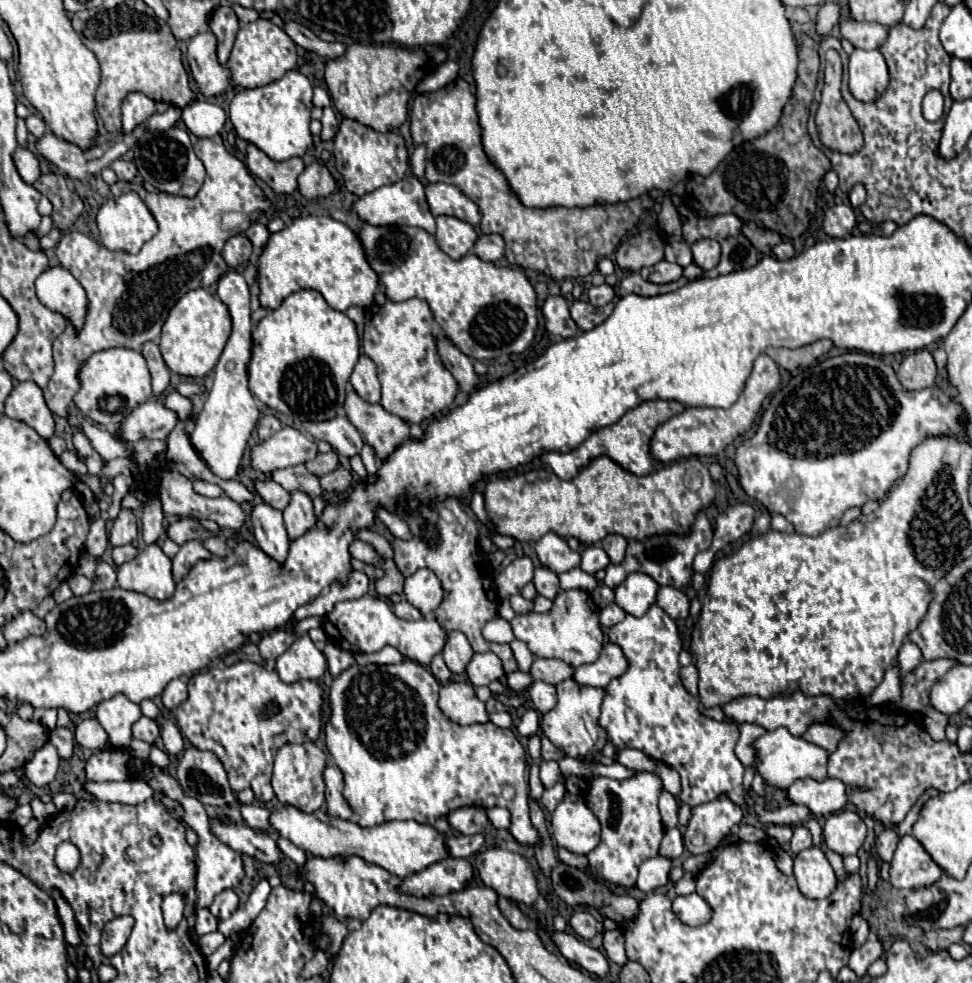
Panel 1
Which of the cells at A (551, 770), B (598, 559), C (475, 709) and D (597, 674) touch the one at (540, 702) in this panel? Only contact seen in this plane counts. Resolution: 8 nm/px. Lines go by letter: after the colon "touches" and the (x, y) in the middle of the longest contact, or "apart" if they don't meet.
A: apart
B: apart
C: apart
D: apart

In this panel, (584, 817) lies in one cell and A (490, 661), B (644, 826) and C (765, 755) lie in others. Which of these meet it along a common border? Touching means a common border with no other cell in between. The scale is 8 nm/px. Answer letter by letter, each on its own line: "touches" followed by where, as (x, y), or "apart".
A: apart
B: touches (598, 821)
C: apart

